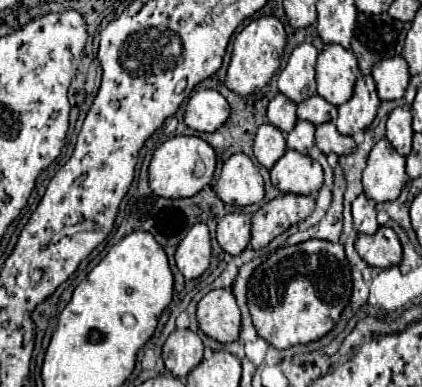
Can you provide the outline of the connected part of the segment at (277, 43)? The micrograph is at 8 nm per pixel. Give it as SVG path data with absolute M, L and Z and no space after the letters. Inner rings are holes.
M259 17L253 19L249 25L245 25L233 43L233 55L225 79L227 89L239 95L249 95L263 89L273 77L273 73L279 69L285 45L287 45L287 35L283 23L277 17Z

